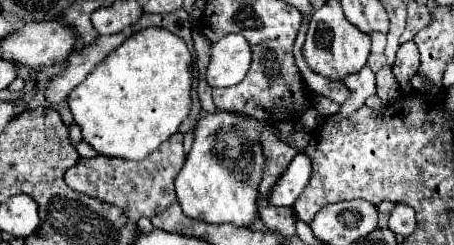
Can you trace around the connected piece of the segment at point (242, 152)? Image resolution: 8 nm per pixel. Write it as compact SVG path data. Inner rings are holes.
M218 111L214 115L202 115L194 127L194 143L186 157L182 171L176 177L176 195L182 211L198 221L206 223L236 223L236 225L252 225L258 213L258 185L264 167L262 147L258 143L258 131L268 129L266 123L256 121L252 117L236 117L234 113Z

